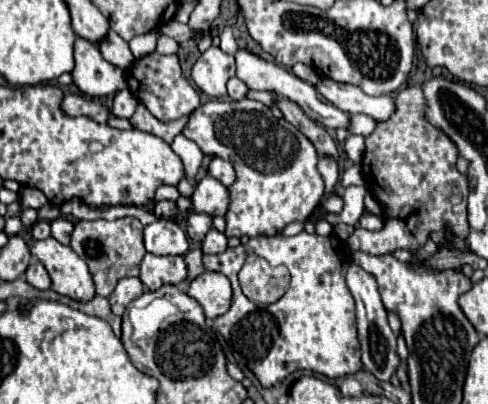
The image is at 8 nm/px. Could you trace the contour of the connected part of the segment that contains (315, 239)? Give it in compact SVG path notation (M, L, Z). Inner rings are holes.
M305 230L295 236L257 236L251 238L247 244L241 244L237 248L227 248L221 254L205 254L203 264L207 270L221 272L231 280L233 286L233 304L229 312L223 316L217 316L213 320L213 328L221 332L221 336L235 348L235 352L245 360L245 366L257 376L263 388L275 386L279 380L289 376L295 370L313 370L319 374L325 374L327 378L339 378L355 374L363 368L361 364L361 348L357 338L357 324L355 324L355 302L353 296L345 284L345 272L351 264L351 252L343 240L339 240L335 234L319 236L319 234L307 234ZM249 254L257 254L271 262L271 266L285 264L291 274L291 286L289 290L273 304L261 308L255 306L239 288L237 274Z

